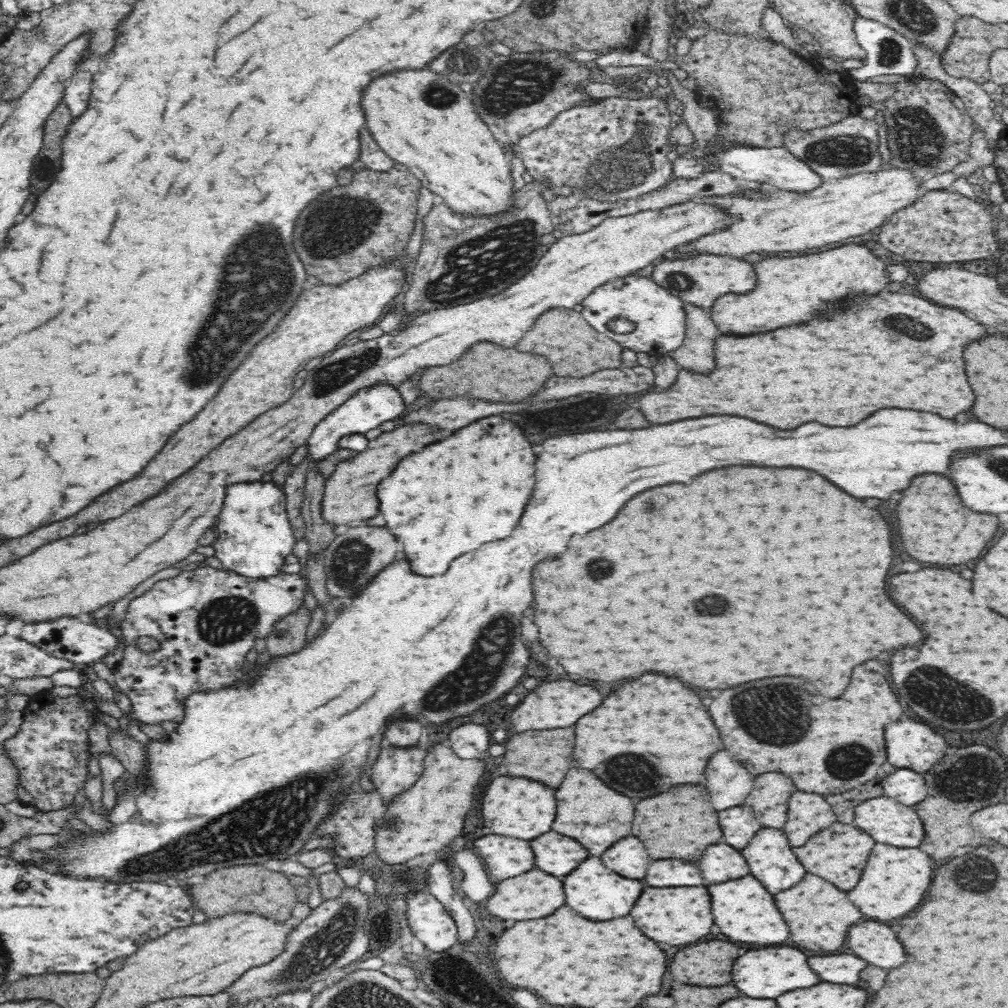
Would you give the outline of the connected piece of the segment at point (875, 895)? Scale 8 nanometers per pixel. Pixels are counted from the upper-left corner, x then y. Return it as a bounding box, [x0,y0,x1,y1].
[848,844,934,922]

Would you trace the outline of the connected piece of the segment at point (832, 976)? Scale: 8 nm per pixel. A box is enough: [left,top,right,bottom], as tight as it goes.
[808,954,866,984]

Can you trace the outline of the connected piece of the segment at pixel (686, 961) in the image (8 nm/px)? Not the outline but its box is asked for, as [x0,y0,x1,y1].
[670,940,740,986]

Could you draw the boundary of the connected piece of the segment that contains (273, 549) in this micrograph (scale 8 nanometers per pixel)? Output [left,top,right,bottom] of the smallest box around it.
[213,482,296,579]

